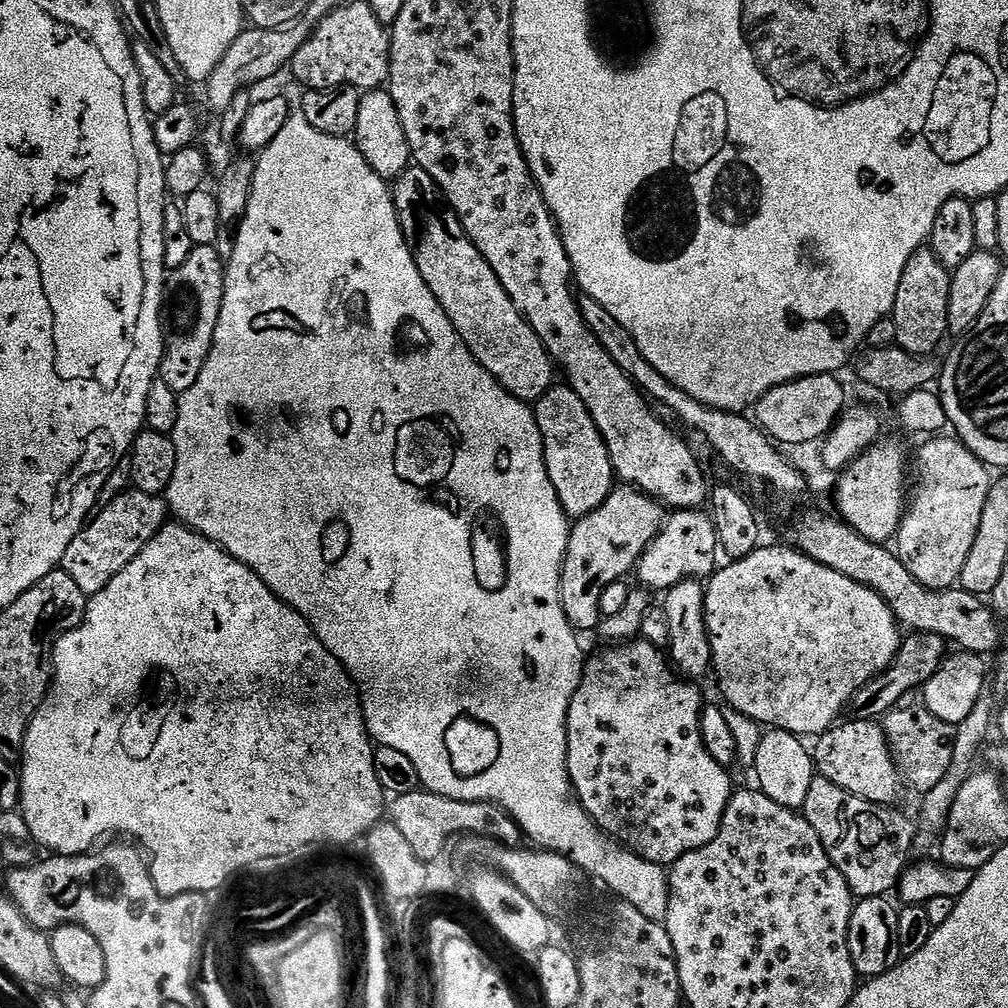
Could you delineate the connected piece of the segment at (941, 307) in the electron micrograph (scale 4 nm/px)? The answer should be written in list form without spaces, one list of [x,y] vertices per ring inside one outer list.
[[[923,248],[911,256],[899,283],[893,319],[896,324],[896,344],[912,356],[929,357],[947,337],[951,273],[944,268],[930,248]]]

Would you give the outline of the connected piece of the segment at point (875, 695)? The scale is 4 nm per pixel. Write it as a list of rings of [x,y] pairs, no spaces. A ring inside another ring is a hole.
[[[912,632],[903,637],[900,653],[894,658],[894,662],[882,674],[870,678],[866,686],[862,686],[854,694],[850,705],[850,716],[853,720],[875,720],[888,715],[901,703],[903,696],[908,696],[912,691],[923,689],[924,683],[934,674],[950,655],[949,641],[944,640],[938,634],[929,632]]]

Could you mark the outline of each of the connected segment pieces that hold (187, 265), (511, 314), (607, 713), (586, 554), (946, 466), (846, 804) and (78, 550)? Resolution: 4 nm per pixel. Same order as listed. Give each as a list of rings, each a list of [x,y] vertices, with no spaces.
[[[210,244],[195,245],[190,258],[186,258],[186,262],[182,262],[182,266],[171,272],[166,280],[166,300],[171,307],[173,304],[176,308],[200,308],[197,324],[184,324],[180,332],[169,331],[166,336],[159,379],[167,382],[177,394],[198,382],[198,374],[202,374],[202,366],[206,366],[208,351],[212,348],[212,335],[222,314],[226,260],[223,255],[220,257],[218,249]]]
[[[409,166],[394,181],[392,201],[396,204],[396,213],[400,219],[404,237],[412,242],[415,241],[415,236],[420,236],[420,241],[415,241],[414,251],[418,270],[422,274],[422,278],[426,278],[426,286],[430,286],[434,298],[438,298],[442,310],[446,310],[450,322],[454,322],[462,342],[466,342],[466,346],[472,351],[476,361],[508,393],[517,396],[519,400],[535,402],[542,398],[554,385],[554,379],[552,379],[554,361],[548,355],[546,346],[538,338],[538,334],[534,334],[534,330],[518,310],[518,306],[514,306],[510,294],[506,294],[498,274],[494,274],[494,270],[490,270],[490,262],[486,262],[486,258],[482,258],[478,246],[474,246],[474,242],[470,242],[470,238],[460,224],[460,217],[452,211],[452,207],[440,193],[440,187],[434,182],[434,178],[430,178],[430,174],[426,174],[426,170],[422,170],[418,166]]]
[[[643,638],[631,642],[620,642],[608,646],[605,652],[597,656],[589,655],[584,666],[584,679],[581,680],[568,711],[568,776],[572,779],[572,790],[580,805],[590,814],[590,818],[603,828],[613,840],[629,847],[636,855],[646,858],[655,864],[671,866],[678,858],[706,846],[718,834],[724,824],[724,815],[728,809],[728,801],[732,799],[734,785],[728,777],[729,769],[725,765],[714,762],[702,742],[700,716],[704,713],[706,701],[700,697],[695,683],[681,678],[670,667],[665,653],[648,643]]]
[[[616,486],[600,508],[577,519],[568,533],[568,545],[560,575],[562,610],[581,633],[599,629],[602,590],[635,569],[640,556],[660,532],[666,519],[665,505],[631,486]]]
[[[936,434],[923,442],[925,444],[921,446],[920,453],[914,456],[914,487],[900,529],[894,537],[894,551],[906,570],[910,570],[910,574],[914,574],[922,586],[943,590],[953,587],[959,581],[962,566],[966,566],[966,558],[970,558],[970,550],[974,546],[974,538],[978,538],[982,510],[986,510],[986,498],[992,489],[994,476],[988,465],[983,464],[955,435]]]
[[[816,774],[810,782],[810,792],[806,796],[802,815],[814,826],[830,862],[838,866],[842,878],[850,886],[853,897],[867,898],[869,896],[887,897],[888,891],[895,889],[900,883],[900,875],[905,868],[909,867],[910,859],[908,855],[913,855],[913,844],[916,836],[916,825],[912,820],[908,821],[908,816],[904,812],[899,812],[899,807],[886,804],[875,804],[866,798],[858,798],[842,786],[834,786],[826,777]]]
[[[133,488],[114,498],[98,518],[80,530],[63,555],[61,571],[74,579],[84,595],[91,598],[109,585],[112,578],[125,569],[161,531],[168,520],[167,503]]]

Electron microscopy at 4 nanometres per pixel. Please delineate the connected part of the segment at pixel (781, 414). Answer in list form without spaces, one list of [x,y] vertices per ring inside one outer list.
[[[818,374],[774,386],[754,405],[754,420],[777,445],[812,444],[815,440],[816,444],[832,431],[845,408],[846,401],[835,375]]]

